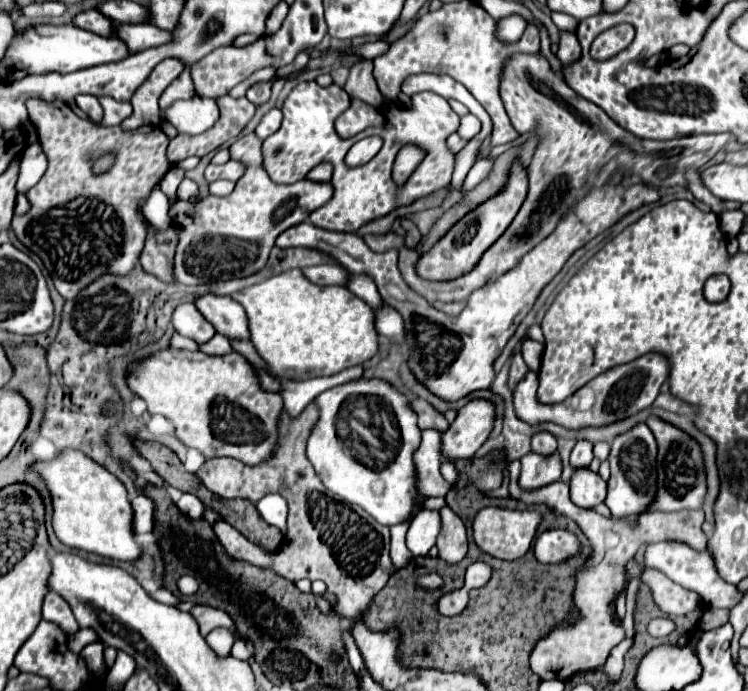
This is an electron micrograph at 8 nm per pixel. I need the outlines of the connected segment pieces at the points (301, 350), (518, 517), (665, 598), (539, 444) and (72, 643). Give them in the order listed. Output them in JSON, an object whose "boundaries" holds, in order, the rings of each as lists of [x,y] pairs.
{"boundaries":[[[[286,270],[256,286],[234,292],[232,298],[238,300],[248,314],[254,348],[278,376],[294,380],[332,376],[370,360],[378,352],[378,332],[374,326],[376,314],[362,298],[356,298],[352,292],[348,292],[346,286],[320,286],[310,282],[300,270]]],[[[482,508],[480,514],[476,514],[472,528],[474,528],[474,540],[484,552],[488,552],[496,558],[514,560],[514,558],[520,558],[528,552],[538,524],[540,524],[540,514],[534,510],[517,511],[502,510],[502,508]]],[[[646,568],[642,574],[642,580],[650,588],[656,606],[668,616],[690,614],[702,602],[702,598],[696,592],[676,586],[676,582],[672,582],[670,578],[664,578],[664,574],[660,574],[660,570]]],[[[546,430],[536,432],[532,434],[532,450],[536,454],[552,454],[556,450],[556,438]]],[[[80,628],[74,636],[68,638],[68,646],[70,646],[70,650],[74,650],[76,654],[80,654],[80,650],[82,650],[86,644],[90,644],[90,642],[100,642],[98,634],[96,634],[92,628]]]]}

